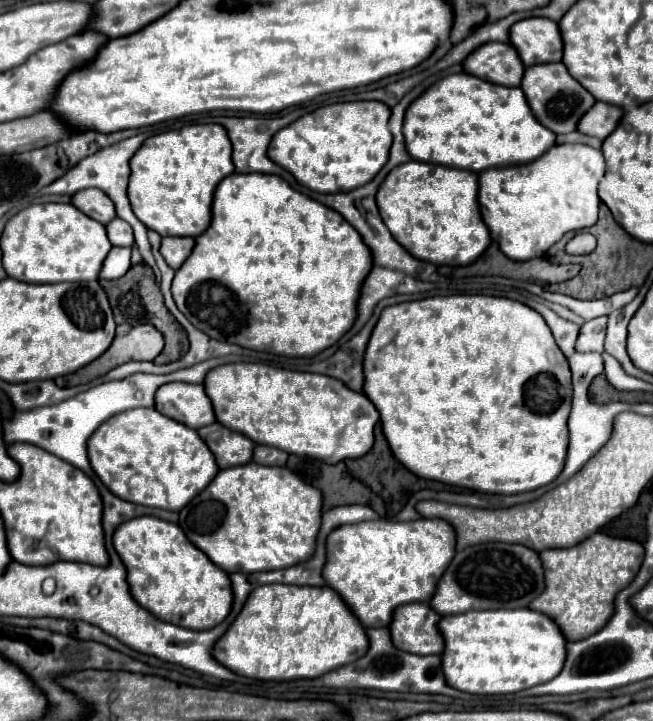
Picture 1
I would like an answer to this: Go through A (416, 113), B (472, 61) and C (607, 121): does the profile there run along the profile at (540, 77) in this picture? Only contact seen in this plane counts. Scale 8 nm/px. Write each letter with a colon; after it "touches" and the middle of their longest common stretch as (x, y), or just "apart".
A: touches (534, 113)
B: touches (522, 77)
C: touches (584, 114)

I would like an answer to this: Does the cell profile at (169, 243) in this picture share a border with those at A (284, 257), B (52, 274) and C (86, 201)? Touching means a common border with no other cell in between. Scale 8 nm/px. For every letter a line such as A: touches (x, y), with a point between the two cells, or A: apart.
A: touches (187, 256)
B: apart
C: apart

